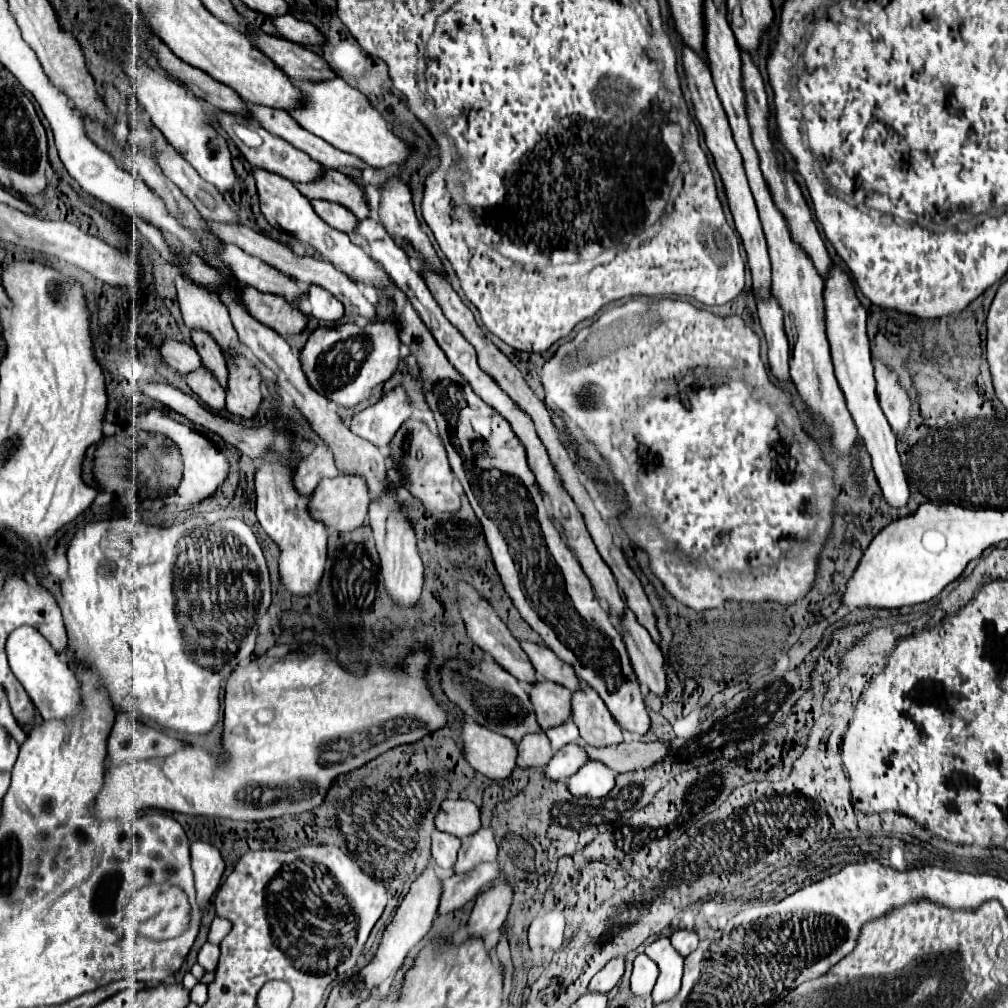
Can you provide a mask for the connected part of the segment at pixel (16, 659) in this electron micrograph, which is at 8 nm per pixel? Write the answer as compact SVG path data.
M20 626L10 632L6 640L6 654L10 668L18 682L24 686L28 696L32 698L34 706L38 708L40 716L44 720L50 718L72 718L80 710L80 692L78 692L78 682L70 666L64 662L62 656L58 656L52 648L52 644L36 632L32 626Z

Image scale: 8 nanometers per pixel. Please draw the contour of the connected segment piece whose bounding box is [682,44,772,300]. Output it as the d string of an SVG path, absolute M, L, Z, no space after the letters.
M686 44L682 46L682 68L684 68L684 74L686 74L686 84L688 84L688 90L690 90L692 104L694 104L696 120L700 122L700 126L704 130L706 146L712 152L716 168L718 168L718 172L722 176L722 182L724 182L724 188L726 188L726 196L728 196L728 204L730 204L730 212L734 216L736 230L738 230L738 234L742 238L742 244L744 244L744 250L746 250L748 266L750 266L752 280L754 280L754 296L758 300L768 300L770 288L772 288L770 286L772 284L772 278L770 278L772 276L770 256L768 256L764 232L760 228L758 210L756 210L756 204L754 204L754 198L752 198L752 192L750 192L750 186L748 186L748 180L746 180L746 174L744 174L744 164L740 160L740 152L736 148L736 142L732 140L732 130L730 130L728 118L724 116L724 108L722 108L720 100L718 100L718 94L716 94L716 88L714 88L714 82L712 82L708 66L704 64L704 60L700 60L700 56L696 56L696 52L692 52L692 48L686 48Z

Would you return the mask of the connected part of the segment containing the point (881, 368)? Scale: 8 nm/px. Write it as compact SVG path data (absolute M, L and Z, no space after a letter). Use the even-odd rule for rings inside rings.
M874 360L874 376L878 382L880 408L886 414L888 424L896 434L904 432L910 420L910 402L906 390L898 384L898 376L890 372L880 360Z

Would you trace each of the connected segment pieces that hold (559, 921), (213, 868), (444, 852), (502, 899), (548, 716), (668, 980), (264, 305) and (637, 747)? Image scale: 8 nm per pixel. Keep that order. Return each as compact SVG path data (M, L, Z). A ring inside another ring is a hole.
M548 912L544 918L536 918L530 924L528 940L530 948L552 948L558 950L564 942L564 916L560 912Z
M198 840L190 846L190 850L192 850L192 872L196 880L198 904L206 906L214 890L218 890L220 886L220 878L224 872L224 860L220 852L208 842Z
M440 830L432 834L432 858L440 868L452 870L458 850L460 850L460 840L456 836L444 834Z
M496 884L482 892L476 898L474 910L468 922L470 936L488 936L490 932L502 928L508 910L512 904L512 886L510 884Z
M540 680L532 686L530 700L534 704L538 724L542 730L548 730L552 726L560 726L566 720L570 720L572 714L572 692L560 684Z
M658 938L654 942L648 942L646 954L660 968L660 976L658 976L658 982L656 982L654 992L652 992L654 1004L660 1004L664 1000L670 1000L672 996L676 996L676 992L680 990L684 958L676 950L672 950L670 938Z
M244 286L242 302L256 320L270 326L280 336L300 334L308 326L308 316L302 314L294 304L276 294L264 294L258 292L256 288Z
M622 742L618 746L610 746L610 748L592 748L586 744L584 748L586 748L590 760L600 760L616 772L652 768L652 764L658 764L670 752L670 744L666 744L666 742L654 742L654 744Z

